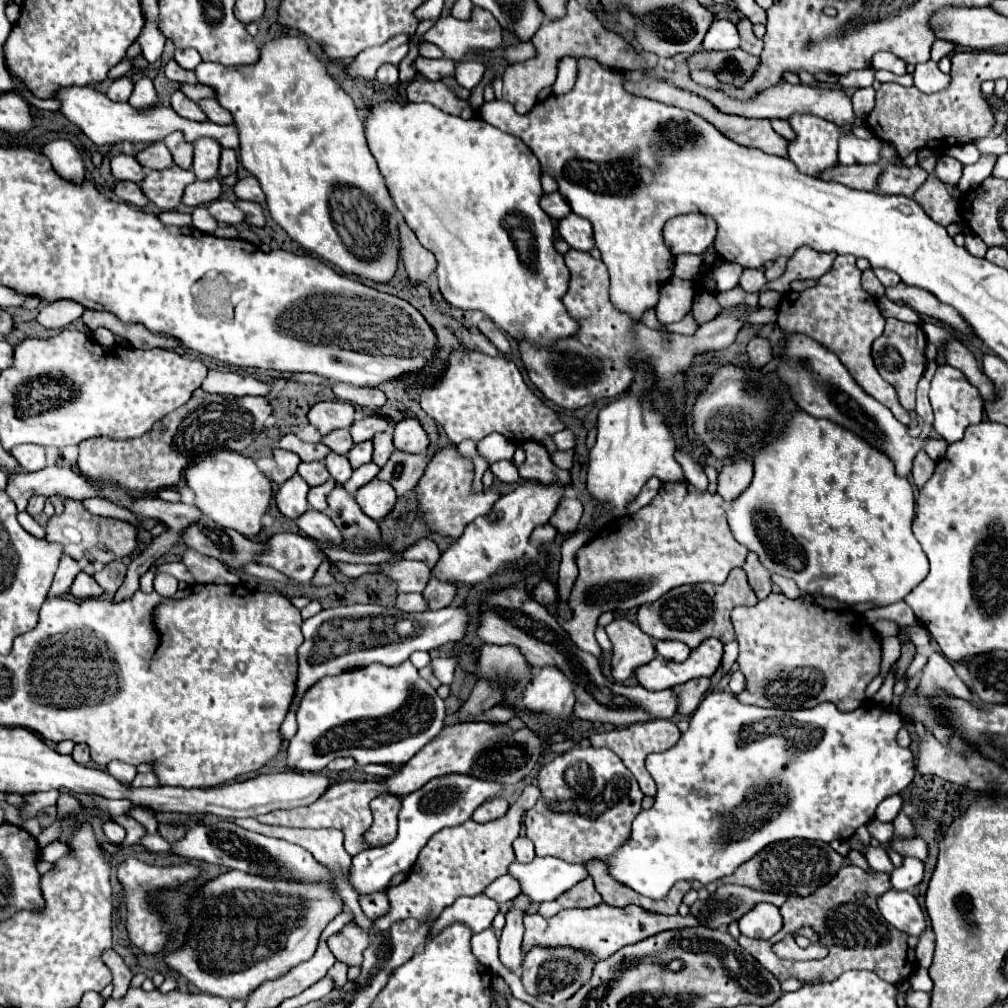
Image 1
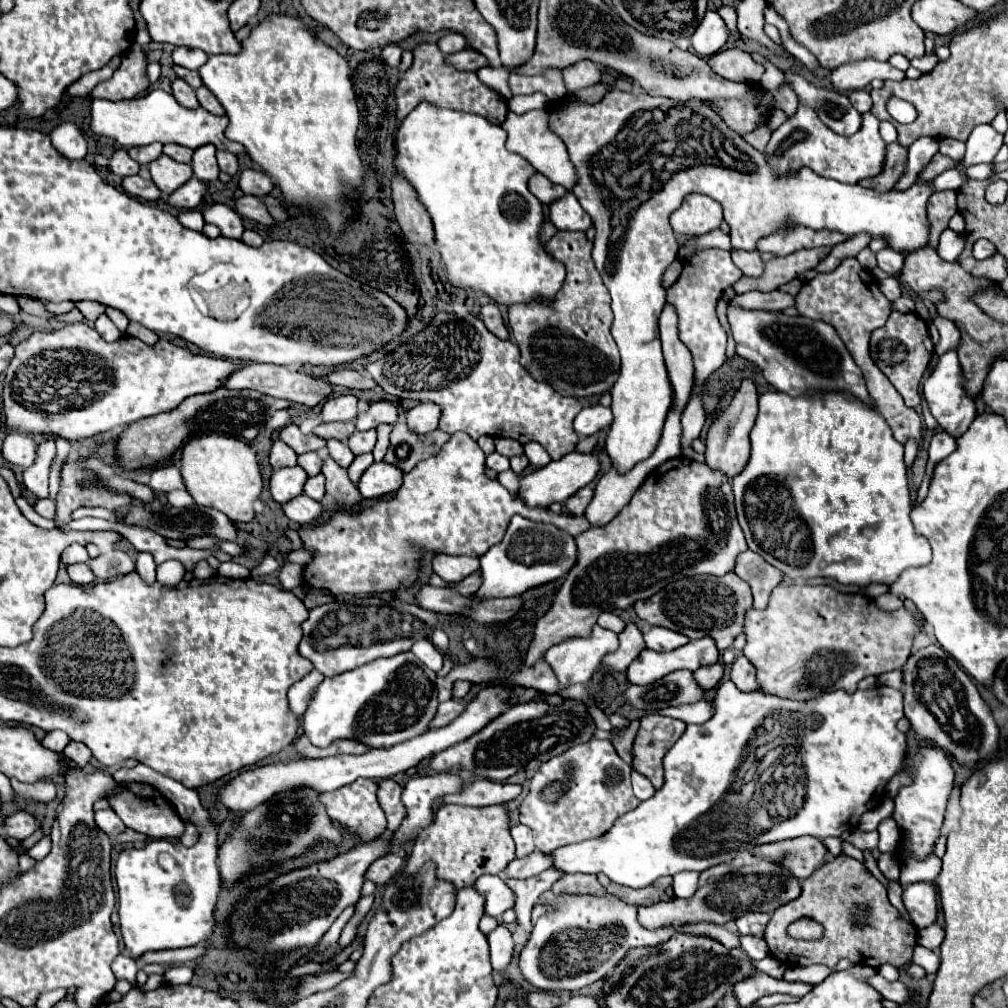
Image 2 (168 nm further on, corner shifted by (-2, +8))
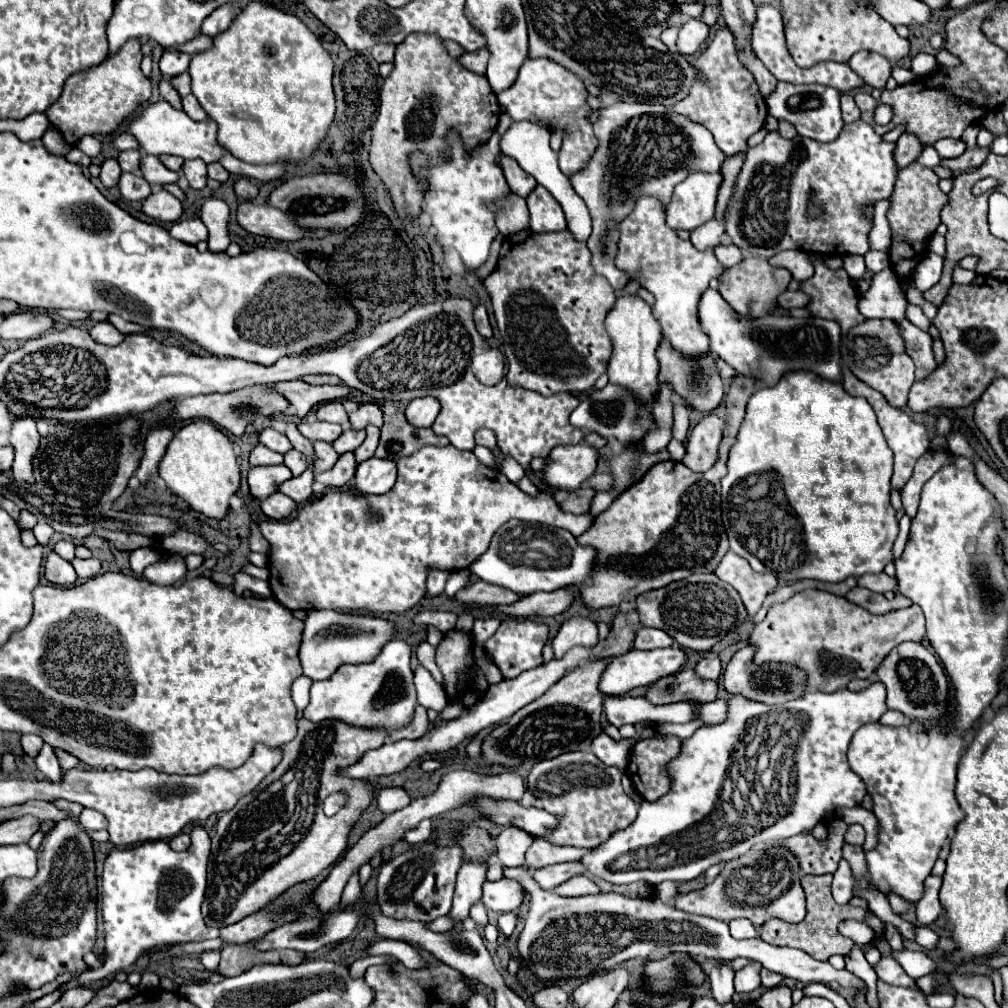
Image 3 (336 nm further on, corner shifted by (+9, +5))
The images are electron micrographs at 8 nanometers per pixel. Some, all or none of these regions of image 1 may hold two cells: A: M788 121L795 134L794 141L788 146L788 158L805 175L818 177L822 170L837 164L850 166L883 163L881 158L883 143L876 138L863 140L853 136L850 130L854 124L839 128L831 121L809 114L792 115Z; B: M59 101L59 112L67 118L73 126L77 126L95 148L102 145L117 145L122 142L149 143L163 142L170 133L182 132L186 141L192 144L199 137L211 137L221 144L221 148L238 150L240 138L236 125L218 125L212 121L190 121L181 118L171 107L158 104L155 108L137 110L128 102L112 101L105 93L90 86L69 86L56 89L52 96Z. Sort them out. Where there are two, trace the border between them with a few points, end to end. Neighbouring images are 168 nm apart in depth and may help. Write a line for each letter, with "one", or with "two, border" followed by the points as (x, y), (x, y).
A: two, border (840, 128), (837, 143), (838, 163)
B: one

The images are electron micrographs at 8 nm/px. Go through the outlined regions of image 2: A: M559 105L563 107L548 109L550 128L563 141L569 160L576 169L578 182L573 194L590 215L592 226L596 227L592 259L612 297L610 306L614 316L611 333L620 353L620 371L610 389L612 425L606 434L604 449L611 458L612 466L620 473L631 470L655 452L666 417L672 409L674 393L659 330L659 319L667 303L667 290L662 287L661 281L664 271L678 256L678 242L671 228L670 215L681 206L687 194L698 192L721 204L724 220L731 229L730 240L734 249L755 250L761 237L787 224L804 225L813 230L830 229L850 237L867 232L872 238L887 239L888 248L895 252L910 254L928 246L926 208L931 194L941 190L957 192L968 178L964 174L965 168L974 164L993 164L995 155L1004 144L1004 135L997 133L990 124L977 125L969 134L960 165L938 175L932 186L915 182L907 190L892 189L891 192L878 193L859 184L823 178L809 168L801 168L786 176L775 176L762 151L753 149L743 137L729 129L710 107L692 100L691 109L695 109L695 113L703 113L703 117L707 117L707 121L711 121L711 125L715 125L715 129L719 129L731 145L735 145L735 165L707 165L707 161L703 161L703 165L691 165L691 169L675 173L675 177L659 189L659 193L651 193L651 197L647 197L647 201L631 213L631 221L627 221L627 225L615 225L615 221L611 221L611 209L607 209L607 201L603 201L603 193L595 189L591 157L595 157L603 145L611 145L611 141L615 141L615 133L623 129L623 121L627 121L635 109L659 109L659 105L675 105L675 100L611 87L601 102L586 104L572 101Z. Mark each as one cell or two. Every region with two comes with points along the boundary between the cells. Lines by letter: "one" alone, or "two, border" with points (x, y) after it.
A: one

